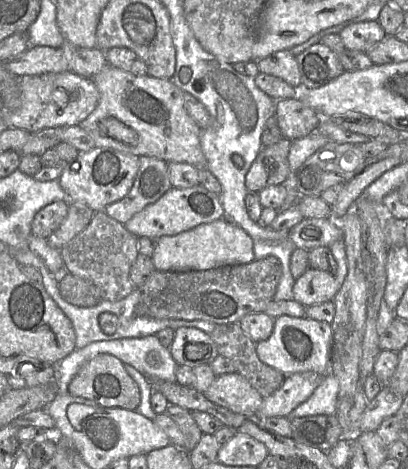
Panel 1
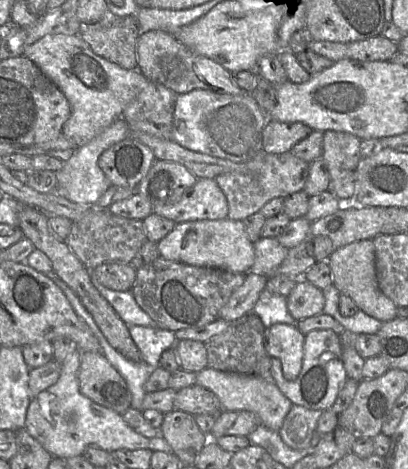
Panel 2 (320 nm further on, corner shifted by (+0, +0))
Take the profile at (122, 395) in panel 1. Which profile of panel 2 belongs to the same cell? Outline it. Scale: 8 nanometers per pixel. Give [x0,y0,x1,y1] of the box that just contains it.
[78,352,131,415]

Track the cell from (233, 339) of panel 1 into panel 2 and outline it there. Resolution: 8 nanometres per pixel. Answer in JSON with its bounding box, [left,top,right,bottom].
[206,313,274,381]

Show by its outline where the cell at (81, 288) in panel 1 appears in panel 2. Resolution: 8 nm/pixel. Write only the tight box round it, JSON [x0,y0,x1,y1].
[90,263,137,291]

